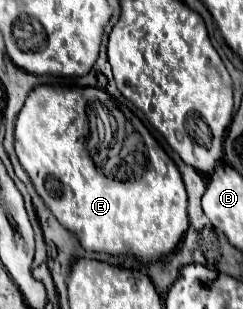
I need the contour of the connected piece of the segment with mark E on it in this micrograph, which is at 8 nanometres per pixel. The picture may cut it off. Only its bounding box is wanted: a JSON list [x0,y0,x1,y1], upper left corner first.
[16,86,188,260]

